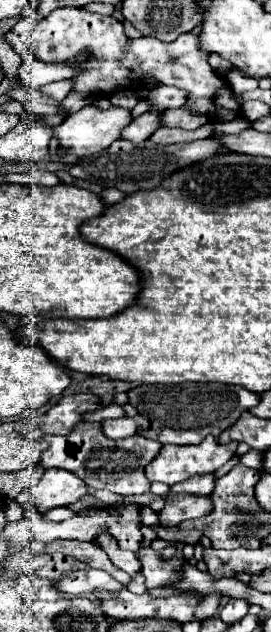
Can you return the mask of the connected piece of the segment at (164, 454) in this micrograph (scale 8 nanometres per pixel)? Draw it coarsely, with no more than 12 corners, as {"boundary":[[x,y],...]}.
{"boundary":[[214,437],[162,445],[150,481],[174,485],[208,475],[236,455],[238,443]]}

